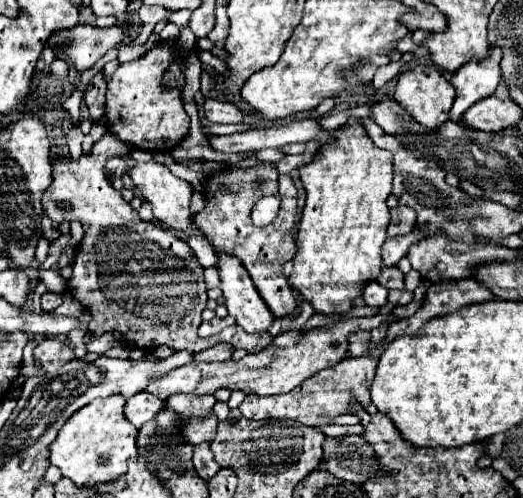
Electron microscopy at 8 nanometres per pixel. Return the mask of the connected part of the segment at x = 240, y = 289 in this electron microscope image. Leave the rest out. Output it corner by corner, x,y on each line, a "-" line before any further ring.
227,254
219,256
221,262
217,268
221,274
221,290
225,296
229,316
233,316
239,322
239,326
249,334
265,332
275,320
273,312
267,308
267,304
255,290
243,264

